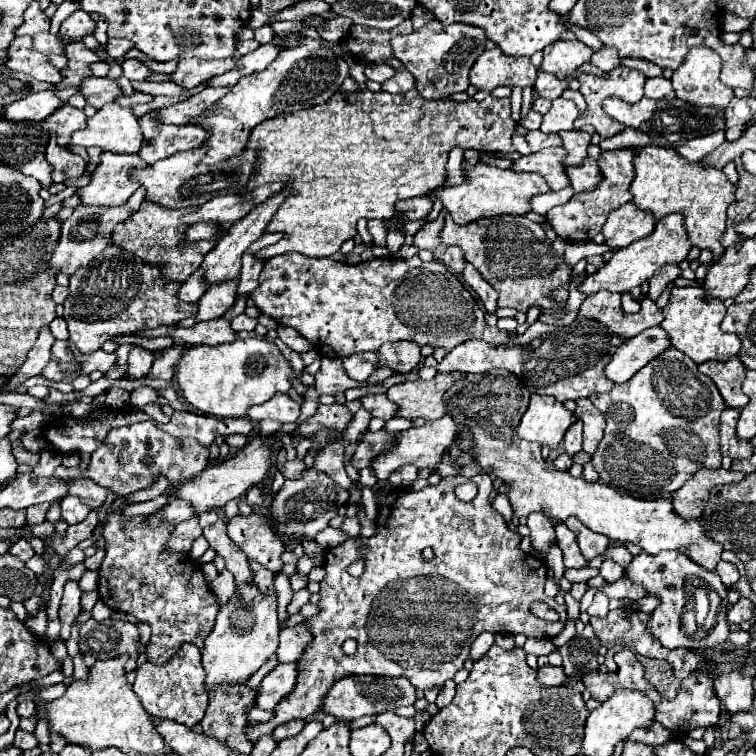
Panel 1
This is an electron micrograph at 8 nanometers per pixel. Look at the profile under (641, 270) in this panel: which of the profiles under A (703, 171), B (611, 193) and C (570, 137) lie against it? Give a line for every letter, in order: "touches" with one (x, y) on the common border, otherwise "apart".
A: touches (684, 224)
B: apart
C: apart

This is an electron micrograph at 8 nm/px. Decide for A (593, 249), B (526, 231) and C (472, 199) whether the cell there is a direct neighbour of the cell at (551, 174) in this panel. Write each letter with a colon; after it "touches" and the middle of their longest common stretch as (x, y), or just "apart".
A: apart
B: apart
C: touches (535, 173)

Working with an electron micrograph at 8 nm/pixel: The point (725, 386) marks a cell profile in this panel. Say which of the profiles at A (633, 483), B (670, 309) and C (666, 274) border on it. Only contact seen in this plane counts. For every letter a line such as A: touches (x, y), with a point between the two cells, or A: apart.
A: touches (713, 383)
B: touches (717, 360)
C: apart

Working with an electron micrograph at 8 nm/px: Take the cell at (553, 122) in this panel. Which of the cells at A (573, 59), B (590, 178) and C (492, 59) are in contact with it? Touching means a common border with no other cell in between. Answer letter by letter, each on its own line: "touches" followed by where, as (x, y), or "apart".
A: apart
B: apart
C: apart

